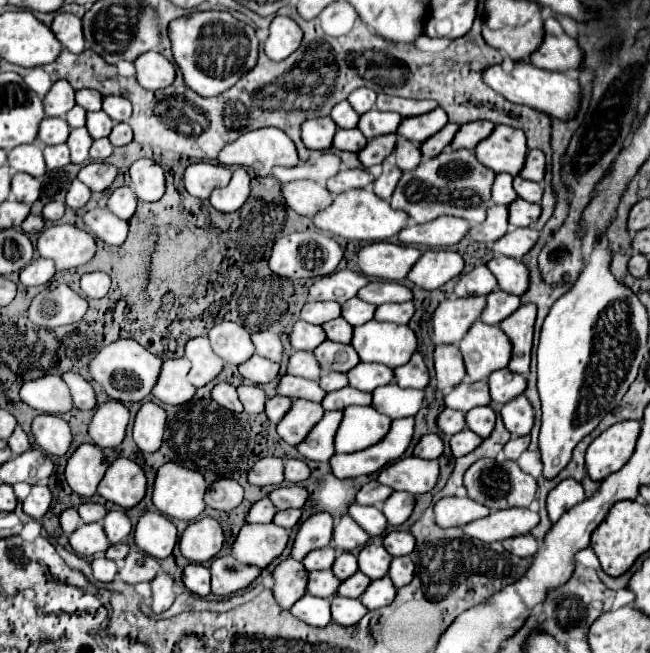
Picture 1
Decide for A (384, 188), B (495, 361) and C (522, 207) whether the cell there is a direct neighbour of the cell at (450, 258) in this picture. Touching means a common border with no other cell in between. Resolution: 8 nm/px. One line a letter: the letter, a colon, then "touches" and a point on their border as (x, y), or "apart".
A: apart
B: apart
C: apart

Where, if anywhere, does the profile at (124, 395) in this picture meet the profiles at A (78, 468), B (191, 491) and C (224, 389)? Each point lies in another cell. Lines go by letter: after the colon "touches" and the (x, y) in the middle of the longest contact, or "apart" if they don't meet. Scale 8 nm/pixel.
A: apart
B: apart
C: apart

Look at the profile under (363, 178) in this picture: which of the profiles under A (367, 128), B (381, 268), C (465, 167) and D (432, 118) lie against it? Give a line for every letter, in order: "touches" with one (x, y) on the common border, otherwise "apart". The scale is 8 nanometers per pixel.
A: apart
B: apart
C: apart
D: apart

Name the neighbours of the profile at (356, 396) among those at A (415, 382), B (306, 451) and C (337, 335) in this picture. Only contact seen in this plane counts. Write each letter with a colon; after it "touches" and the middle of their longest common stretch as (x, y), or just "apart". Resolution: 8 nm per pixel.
A: apart
B: touches (333, 410)
C: apart

